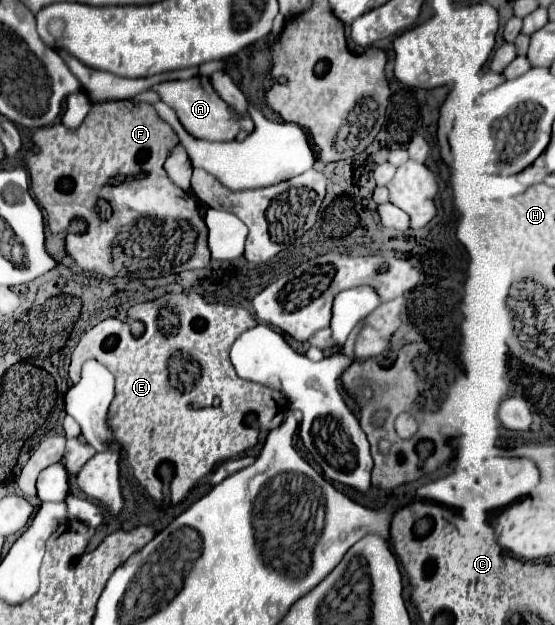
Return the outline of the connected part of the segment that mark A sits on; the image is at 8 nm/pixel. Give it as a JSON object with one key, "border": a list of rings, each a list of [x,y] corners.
{"border":[[[194,77],[188,81],[166,81],[154,87],[154,91],[162,97],[164,103],[170,103],[172,109],[176,109],[178,119],[182,121],[182,125],[186,127],[188,133],[192,133],[198,139],[208,139],[208,141],[230,141],[236,137],[236,133],[240,129],[244,131],[252,131],[252,119],[248,115],[238,117],[220,97],[218,93],[212,89],[212,85],[208,83],[206,77]]]}

